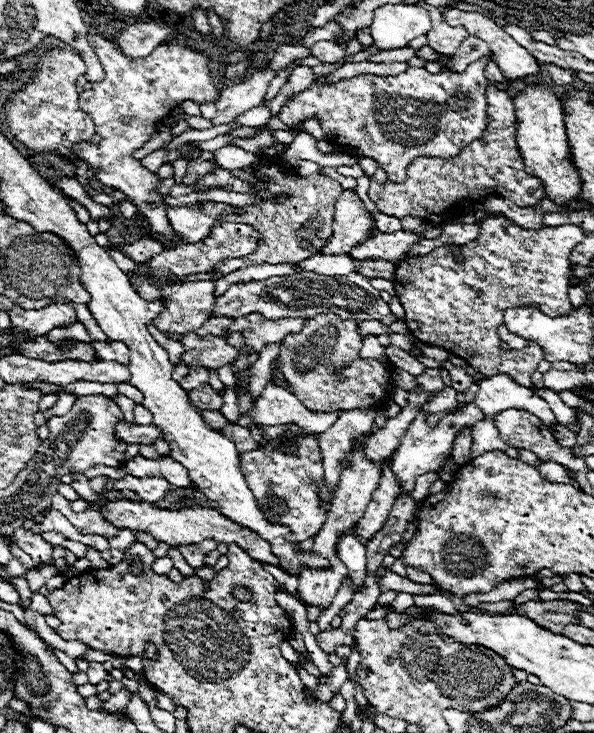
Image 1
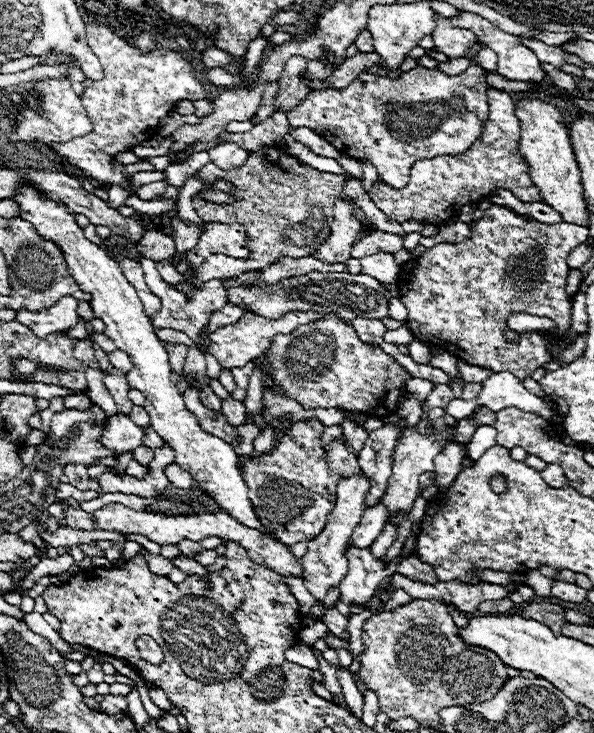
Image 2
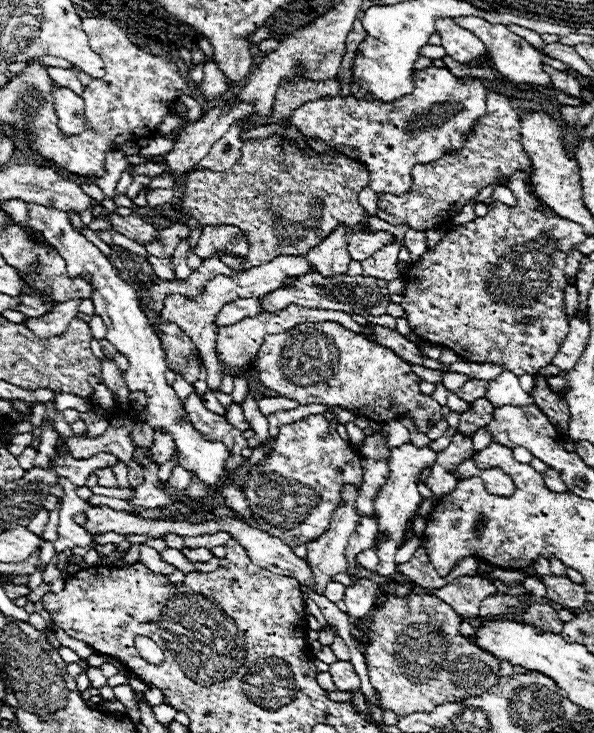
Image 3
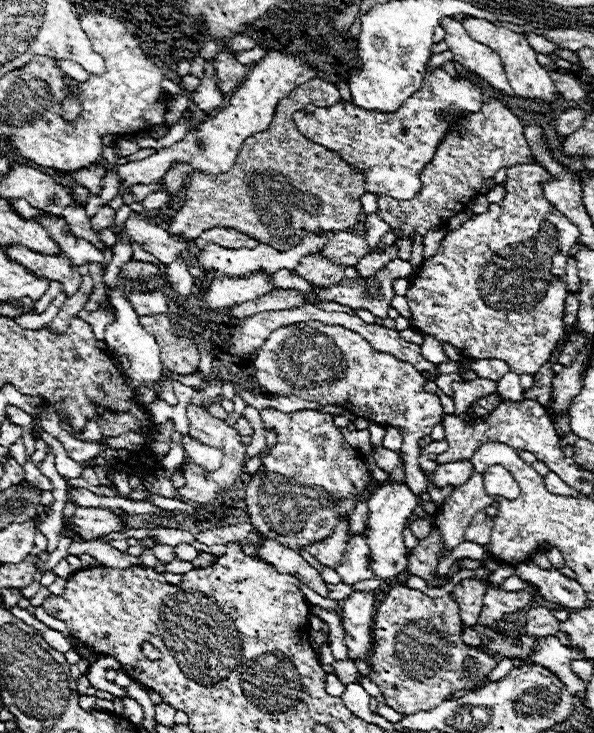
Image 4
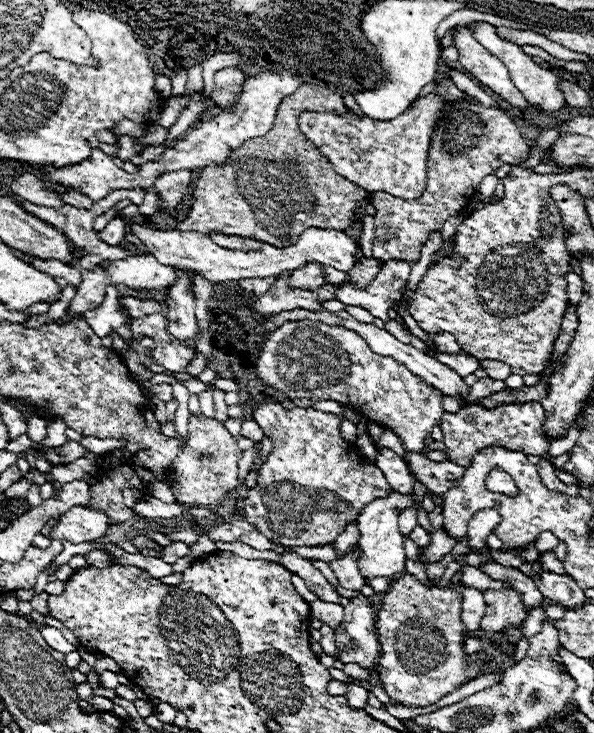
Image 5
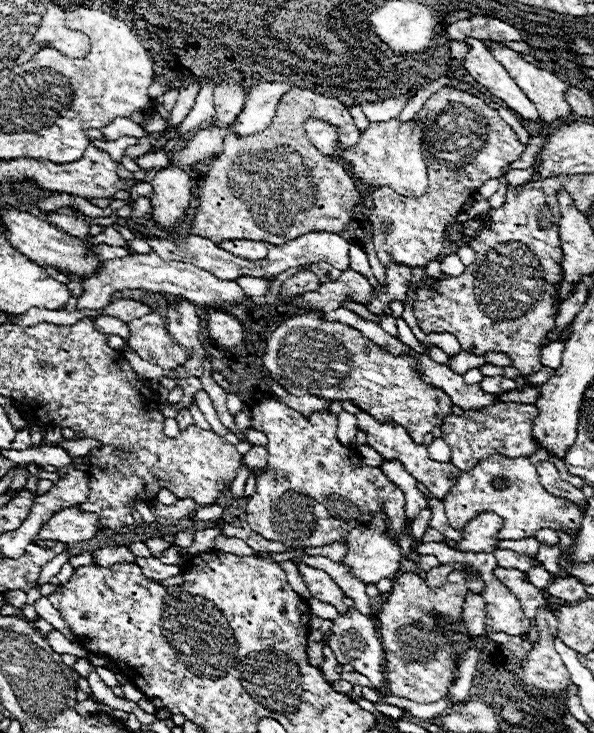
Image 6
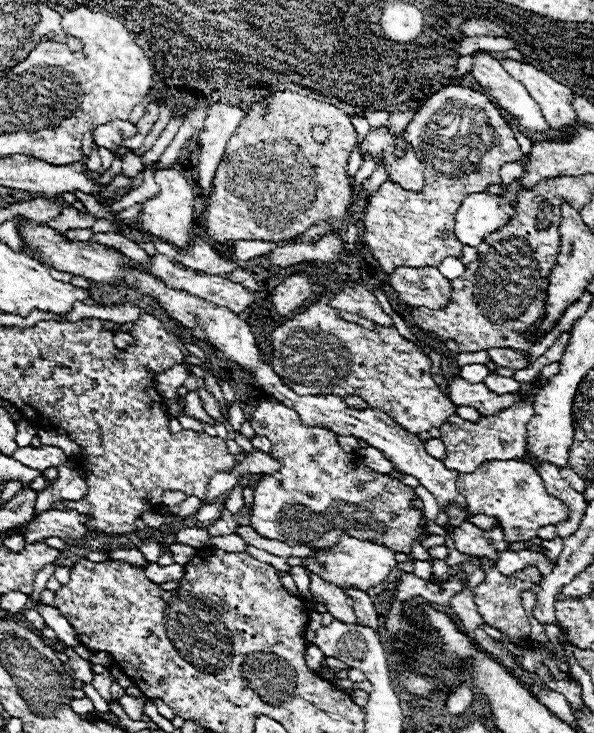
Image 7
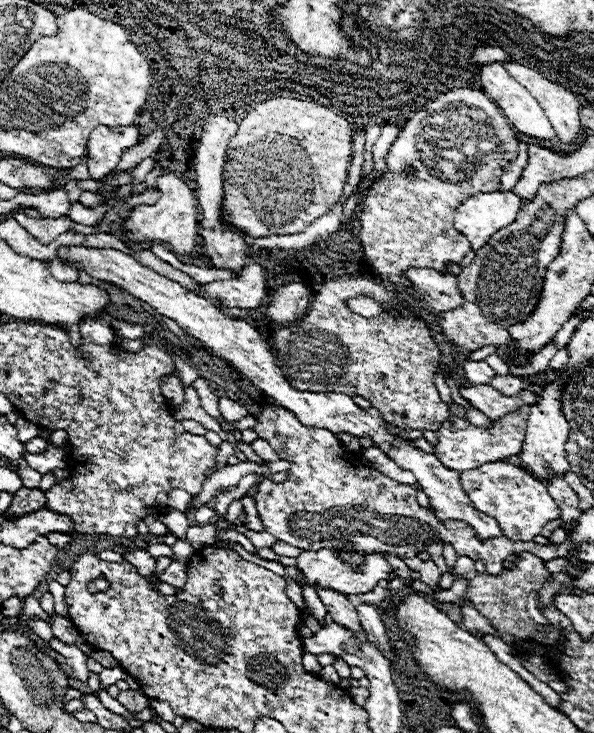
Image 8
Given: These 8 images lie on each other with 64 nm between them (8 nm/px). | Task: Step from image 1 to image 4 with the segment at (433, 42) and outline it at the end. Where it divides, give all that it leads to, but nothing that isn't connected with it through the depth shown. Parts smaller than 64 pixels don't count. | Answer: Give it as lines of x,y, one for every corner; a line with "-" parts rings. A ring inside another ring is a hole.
442,18
440,26
444,26
446,30
444,40
448,44
448,50
454,54
456,62
482,76
490,86
506,92
508,96
516,96
510,88
510,82
506,80
500,58
488,46
472,40
458,20

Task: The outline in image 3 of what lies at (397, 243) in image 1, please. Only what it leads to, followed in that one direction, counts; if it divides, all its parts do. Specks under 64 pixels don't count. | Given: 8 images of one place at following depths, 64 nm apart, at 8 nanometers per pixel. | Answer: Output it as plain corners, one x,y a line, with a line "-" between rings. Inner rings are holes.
360,232
360,234
350,234
348,238
348,252
352,260
366,260
374,252
382,250
384,246
390,246
396,242
396,236
388,232

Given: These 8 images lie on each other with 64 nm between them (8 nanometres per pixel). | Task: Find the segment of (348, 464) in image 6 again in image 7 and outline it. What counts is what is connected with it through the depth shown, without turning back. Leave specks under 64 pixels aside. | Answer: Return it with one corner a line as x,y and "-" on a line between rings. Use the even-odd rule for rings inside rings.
264,400
254,410
254,422
252,428
256,434
262,434
270,438
272,450
270,456
280,462
280,470
274,474
260,476
258,484
254,486
254,502
250,508
250,526
268,540
280,540
290,546
308,546
308,548
326,548
336,542
344,534
356,536
356,538
370,538
374,542
382,542
390,546
392,550
410,554
410,542
422,540
428,536
418,526
420,512
410,508
410,500
414,498
414,490
386,474
380,474
360,462
358,456
353,453
344,452
336,440
336,434
322,426
304,426
300,416
280,404

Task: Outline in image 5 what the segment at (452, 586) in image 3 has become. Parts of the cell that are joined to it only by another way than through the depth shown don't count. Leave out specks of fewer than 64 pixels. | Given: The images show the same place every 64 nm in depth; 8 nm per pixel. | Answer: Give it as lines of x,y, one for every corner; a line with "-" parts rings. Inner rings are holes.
462,586
460,596
462,596
462,622
466,632
472,634
478,630
478,624
482,620
482,614
486,608
484,598
482,598
482,592
472,586

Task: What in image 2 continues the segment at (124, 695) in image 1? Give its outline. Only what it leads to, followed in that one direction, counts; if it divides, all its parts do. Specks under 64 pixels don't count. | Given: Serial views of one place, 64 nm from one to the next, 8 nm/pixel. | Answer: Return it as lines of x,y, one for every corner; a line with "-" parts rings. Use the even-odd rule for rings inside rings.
108,694
108,696
100,702
100,712
112,716
112,714
126,712
126,706
128,706
126,696
112,696
112,694

